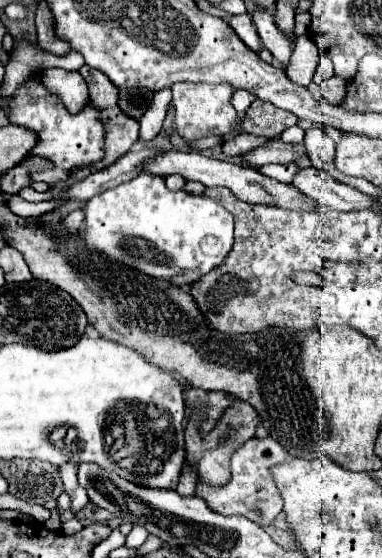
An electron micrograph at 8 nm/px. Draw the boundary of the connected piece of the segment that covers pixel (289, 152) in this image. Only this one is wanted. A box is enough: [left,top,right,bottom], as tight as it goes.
[244,138,308,166]

